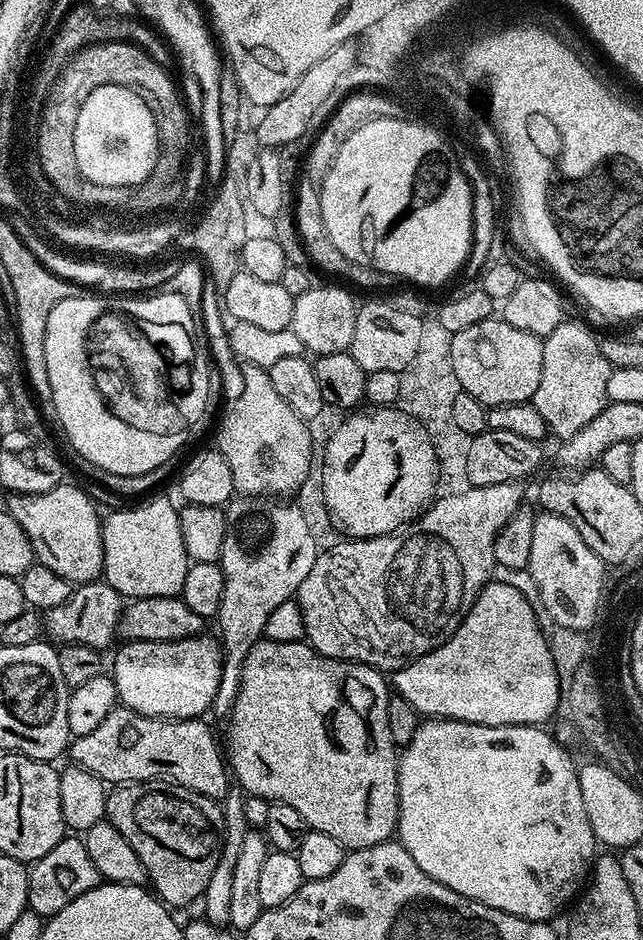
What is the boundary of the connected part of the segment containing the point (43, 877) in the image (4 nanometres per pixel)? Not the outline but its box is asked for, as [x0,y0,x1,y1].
[28,834,100,918]

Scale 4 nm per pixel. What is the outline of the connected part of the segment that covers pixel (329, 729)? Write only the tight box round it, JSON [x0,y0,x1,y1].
[226,638,400,850]

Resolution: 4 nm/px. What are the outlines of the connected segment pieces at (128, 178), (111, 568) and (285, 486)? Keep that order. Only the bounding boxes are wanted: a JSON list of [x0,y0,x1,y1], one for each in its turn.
[[75,84,161,189],[102,499,190,598],[214,366,312,498]]

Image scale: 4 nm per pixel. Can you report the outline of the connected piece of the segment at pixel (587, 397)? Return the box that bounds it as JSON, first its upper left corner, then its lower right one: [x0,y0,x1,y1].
[530,318,612,437]

